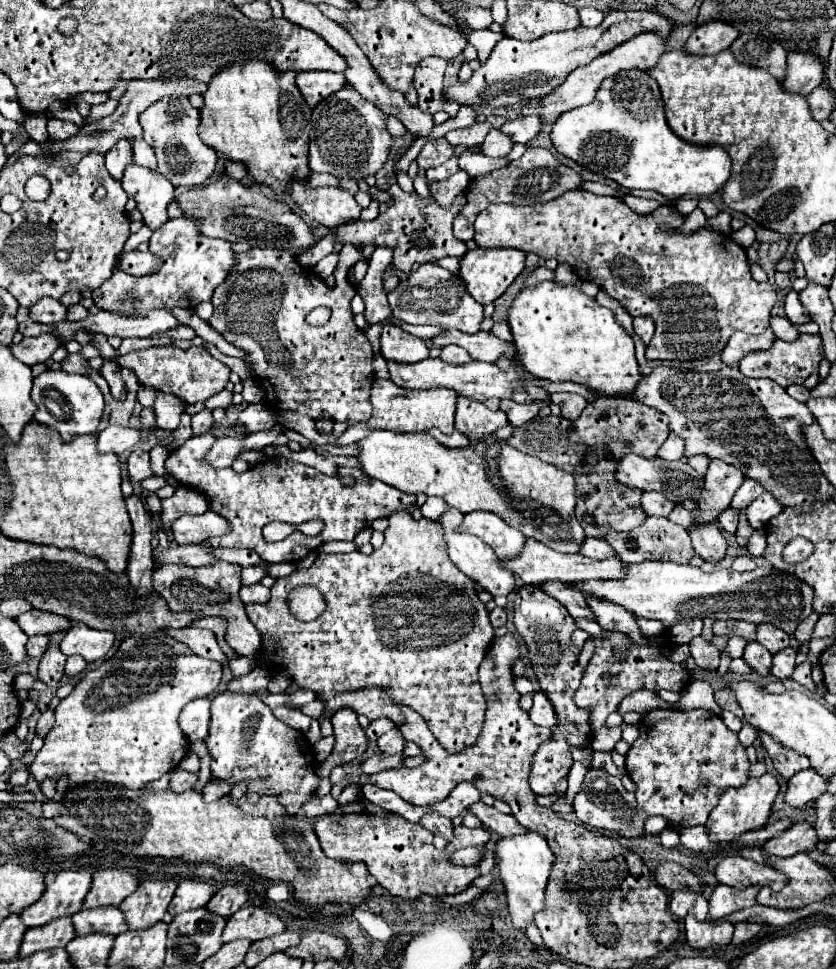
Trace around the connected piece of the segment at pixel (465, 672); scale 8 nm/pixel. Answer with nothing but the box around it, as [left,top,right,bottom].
[246,510,494,752]

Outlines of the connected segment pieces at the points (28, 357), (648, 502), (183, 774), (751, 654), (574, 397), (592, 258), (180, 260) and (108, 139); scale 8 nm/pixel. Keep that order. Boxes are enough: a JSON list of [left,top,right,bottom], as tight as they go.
[[12,332,62,366],[642,492,676,516],[170,768,198,790],[744,640,772,676],[550,394,588,420],[474,188,776,360],[92,216,236,314],[50,76,208,166]]

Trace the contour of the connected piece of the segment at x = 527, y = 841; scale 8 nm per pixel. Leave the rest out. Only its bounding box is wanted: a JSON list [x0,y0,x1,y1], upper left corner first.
[496,830,554,930]

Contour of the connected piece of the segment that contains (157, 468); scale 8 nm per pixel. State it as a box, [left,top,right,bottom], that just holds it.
[150,446,176,486]

